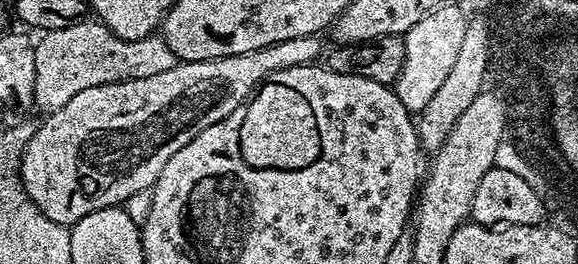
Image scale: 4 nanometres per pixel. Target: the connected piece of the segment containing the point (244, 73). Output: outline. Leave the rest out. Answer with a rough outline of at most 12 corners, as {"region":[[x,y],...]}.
{"region":[[318,36],[82,90],[23,148],[70,228],[150,191],[177,149]]}

